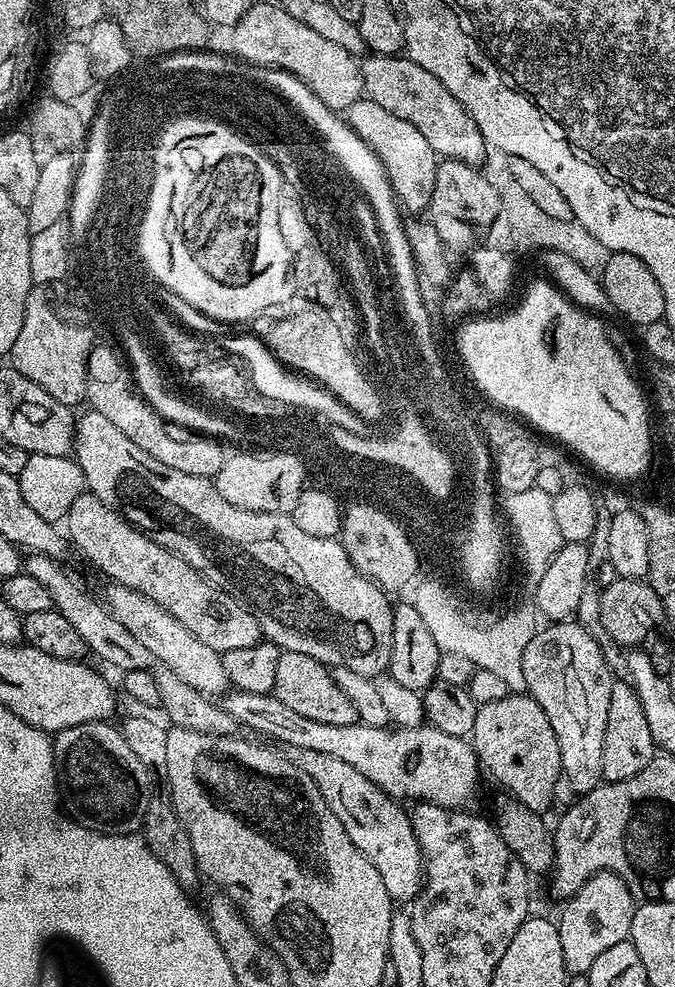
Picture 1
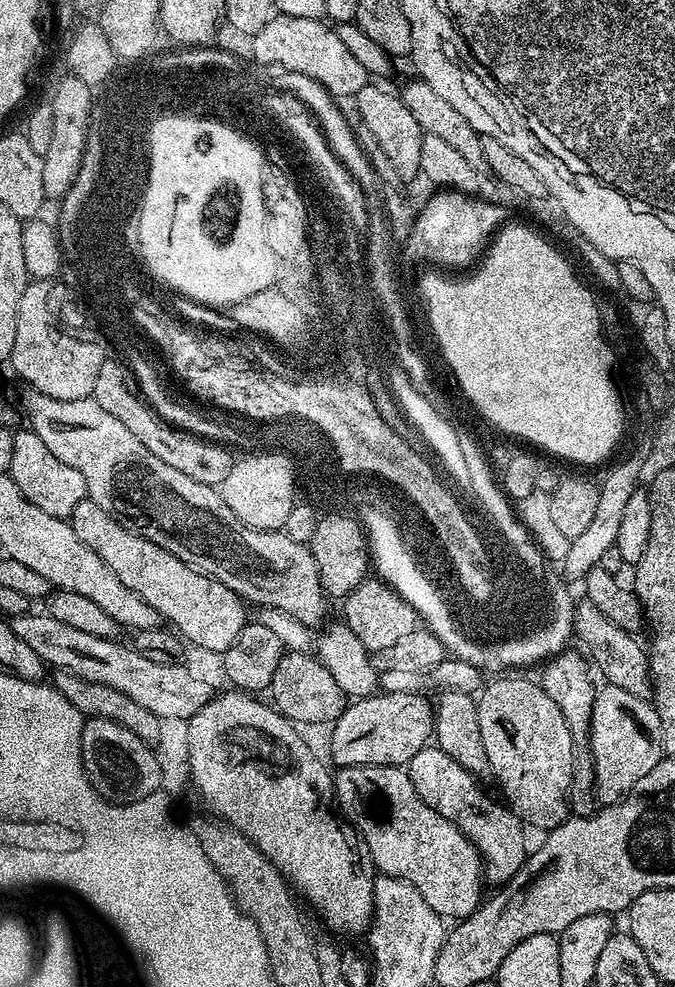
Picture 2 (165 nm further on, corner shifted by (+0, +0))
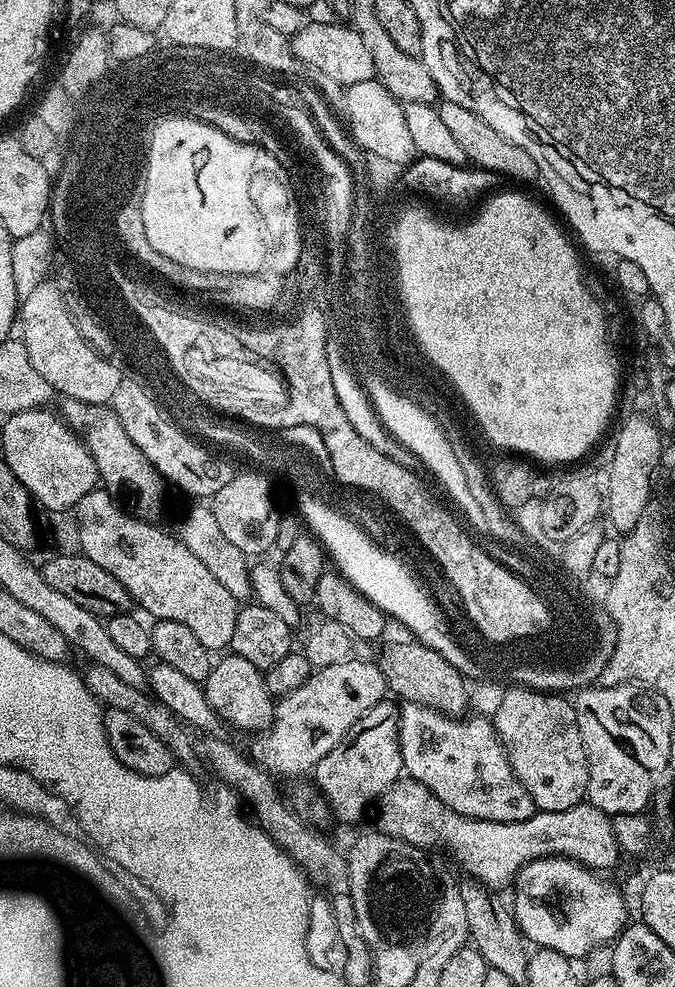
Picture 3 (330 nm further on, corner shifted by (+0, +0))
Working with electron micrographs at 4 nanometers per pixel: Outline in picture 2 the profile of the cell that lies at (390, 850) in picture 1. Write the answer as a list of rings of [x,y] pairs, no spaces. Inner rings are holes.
[[[396,764],[342,768],[335,773],[333,791],[343,817],[366,842],[381,875],[410,882],[443,919],[461,920],[479,908],[480,852],[453,823],[418,798],[407,769]]]

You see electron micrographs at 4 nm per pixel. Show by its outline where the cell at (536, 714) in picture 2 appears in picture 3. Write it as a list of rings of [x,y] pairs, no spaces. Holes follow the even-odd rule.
[[[516,686],[501,698],[494,723],[514,774],[539,811],[570,810],[585,799],[588,759],[578,730],[576,709],[568,700],[550,697],[544,690]]]

